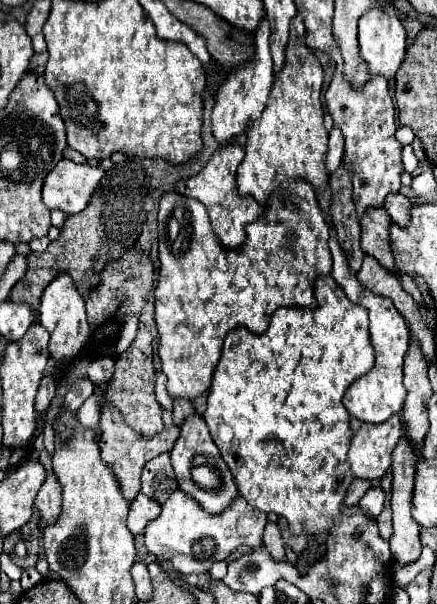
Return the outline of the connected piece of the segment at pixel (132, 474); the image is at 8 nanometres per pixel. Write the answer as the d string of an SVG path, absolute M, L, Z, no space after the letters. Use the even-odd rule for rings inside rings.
M104 392L98 394L98 408L100 408L100 428L102 428L102 438L100 438L100 454L102 454L102 460L114 470L118 482L120 482L120 488L122 488L122 494L128 502L134 500L134 496L140 492L140 472L144 468L144 464L148 460L152 460L154 456L162 454L162 452L170 452L174 442L178 440L178 434L180 434L180 428L178 426L170 426L170 428L164 428L162 432L158 432L158 436L138 436L134 432L134 428L130 428L126 424L126 420L122 420L122 414L116 410L116 408L110 408L110 404L106 404L106 398L104 398Z

